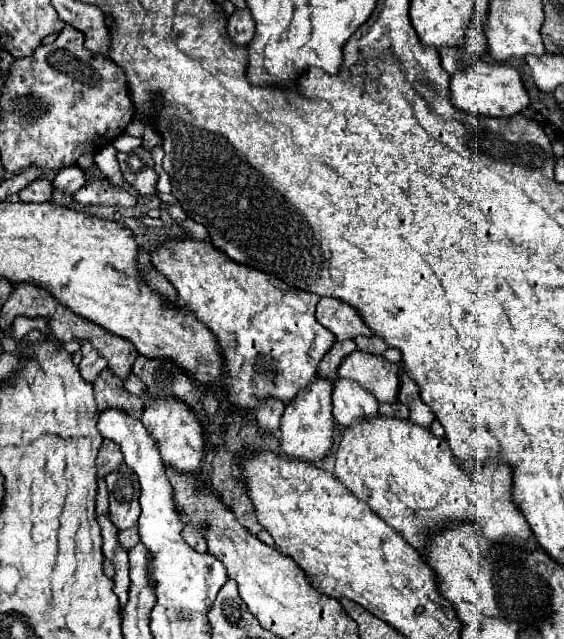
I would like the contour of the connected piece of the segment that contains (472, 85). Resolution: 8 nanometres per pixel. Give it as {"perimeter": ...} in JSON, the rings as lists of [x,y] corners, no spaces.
{"perimeter":[[[483,60],[473,62],[467,70],[459,70],[451,76],[451,104],[471,114],[483,114],[491,118],[513,116],[529,106],[529,96],[523,88],[521,76],[511,66],[487,64]]]}

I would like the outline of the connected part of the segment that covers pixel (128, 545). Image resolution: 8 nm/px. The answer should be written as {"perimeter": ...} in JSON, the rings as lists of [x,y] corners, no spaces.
{"perimeter":[[[129,528],[129,530],[119,532],[119,544],[121,544],[125,550],[131,550],[131,548],[133,548],[137,542],[139,542],[137,528]]]}

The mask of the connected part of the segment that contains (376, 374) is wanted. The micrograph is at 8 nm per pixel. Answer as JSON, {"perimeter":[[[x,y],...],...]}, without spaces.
{"perimeter":[[[355,350],[341,362],[339,376],[357,382],[379,402],[397,402],[401,386],[399,364],[387,362],[383,356],[371,356],[367,352]]]}

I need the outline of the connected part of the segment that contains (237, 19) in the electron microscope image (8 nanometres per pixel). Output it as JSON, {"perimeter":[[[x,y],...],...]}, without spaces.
{"perimeter":[[[247,8],[235,10],[227,18],[227,32],[235,46],[247,46],[255,34],[255,22],[251,18],[251,12]]]}

